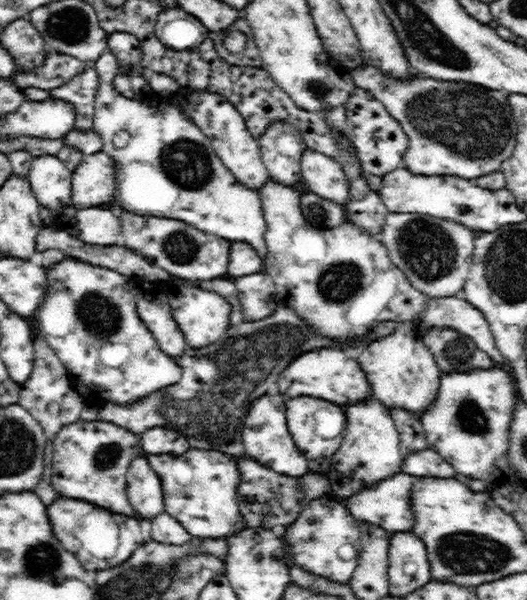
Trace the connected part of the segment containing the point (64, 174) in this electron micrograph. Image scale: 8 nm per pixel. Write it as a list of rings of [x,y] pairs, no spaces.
[[[49,154],[36,157],[27,177],[40,206],[60,216],[71,204],[72,171],[60,158]]]

